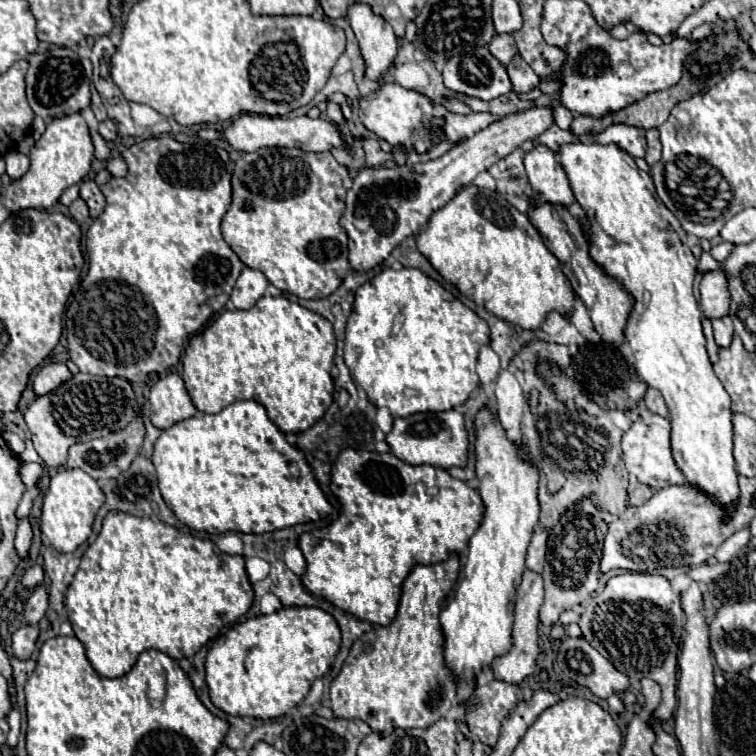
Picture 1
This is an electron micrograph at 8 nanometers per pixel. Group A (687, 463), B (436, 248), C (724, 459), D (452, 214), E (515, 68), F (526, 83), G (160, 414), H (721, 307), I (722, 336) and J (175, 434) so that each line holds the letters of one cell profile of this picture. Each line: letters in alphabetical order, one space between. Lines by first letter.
A C
B D
E F
G
H
I
J

